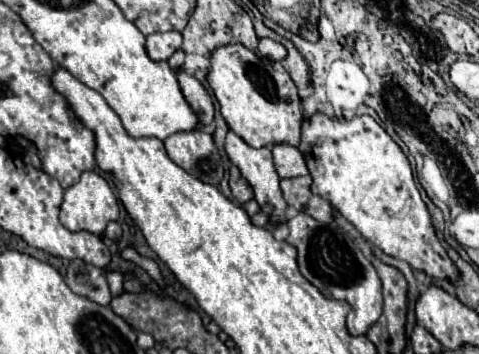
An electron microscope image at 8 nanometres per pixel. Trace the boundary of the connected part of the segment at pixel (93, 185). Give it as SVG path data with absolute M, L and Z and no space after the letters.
M83 172L81 180L77 184L73 184L71 188L65 190L65 198L61 204L61 214L59 220L61 224L71 230L71 232L91 232L95 236L101 236L107 228L109 222L119 218L119 202L111 190L111 186L107 184L105 178L101 178L95 172Z

